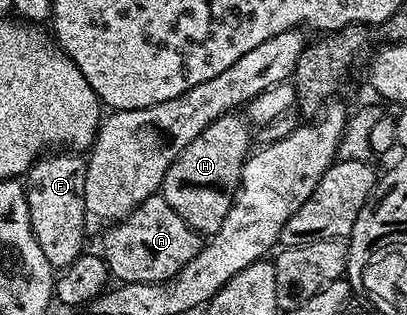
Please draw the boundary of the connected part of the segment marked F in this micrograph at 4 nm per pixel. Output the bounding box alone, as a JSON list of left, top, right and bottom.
[25,152,86,268]

